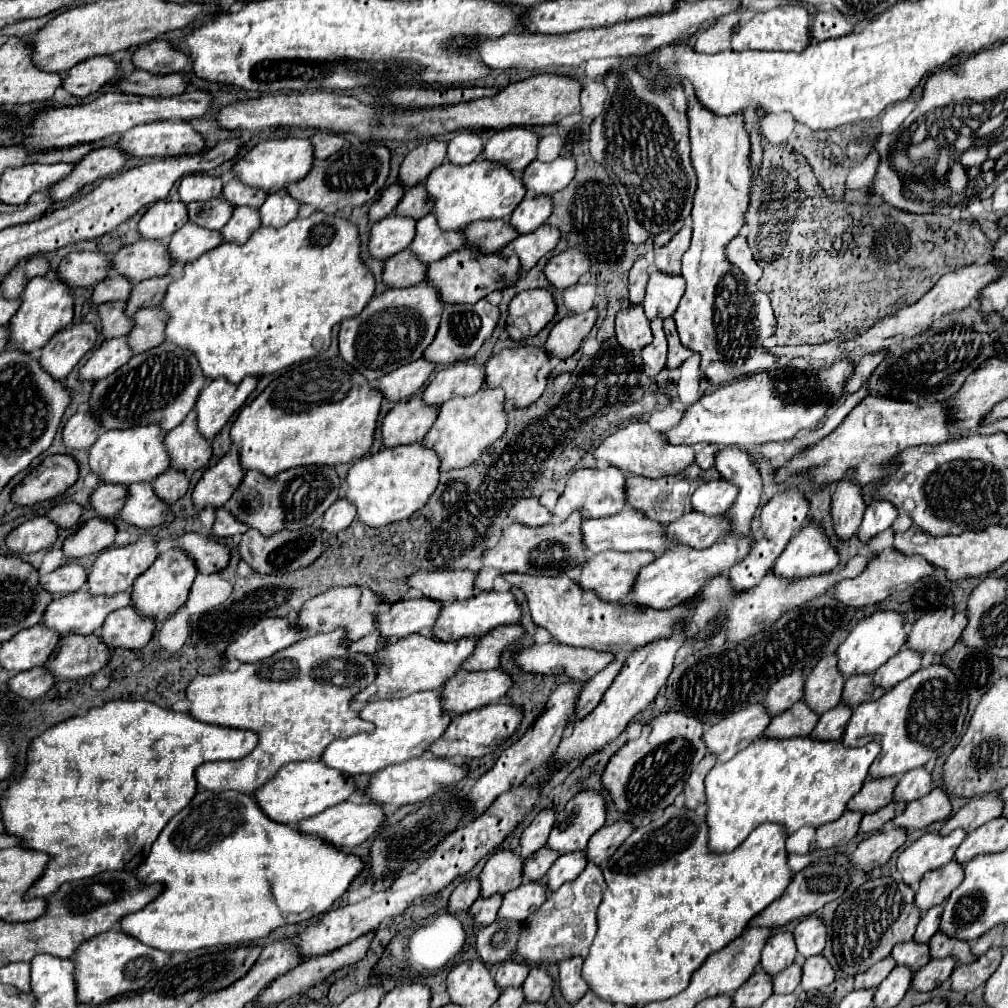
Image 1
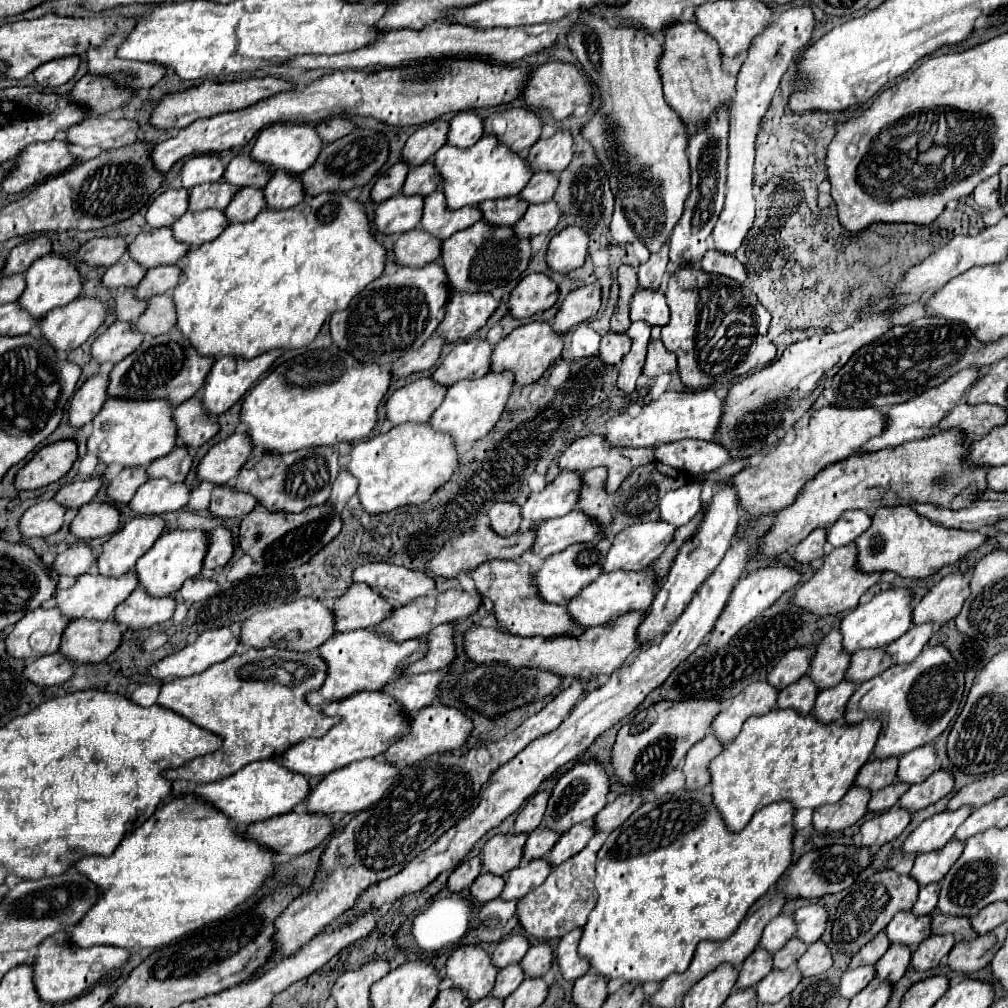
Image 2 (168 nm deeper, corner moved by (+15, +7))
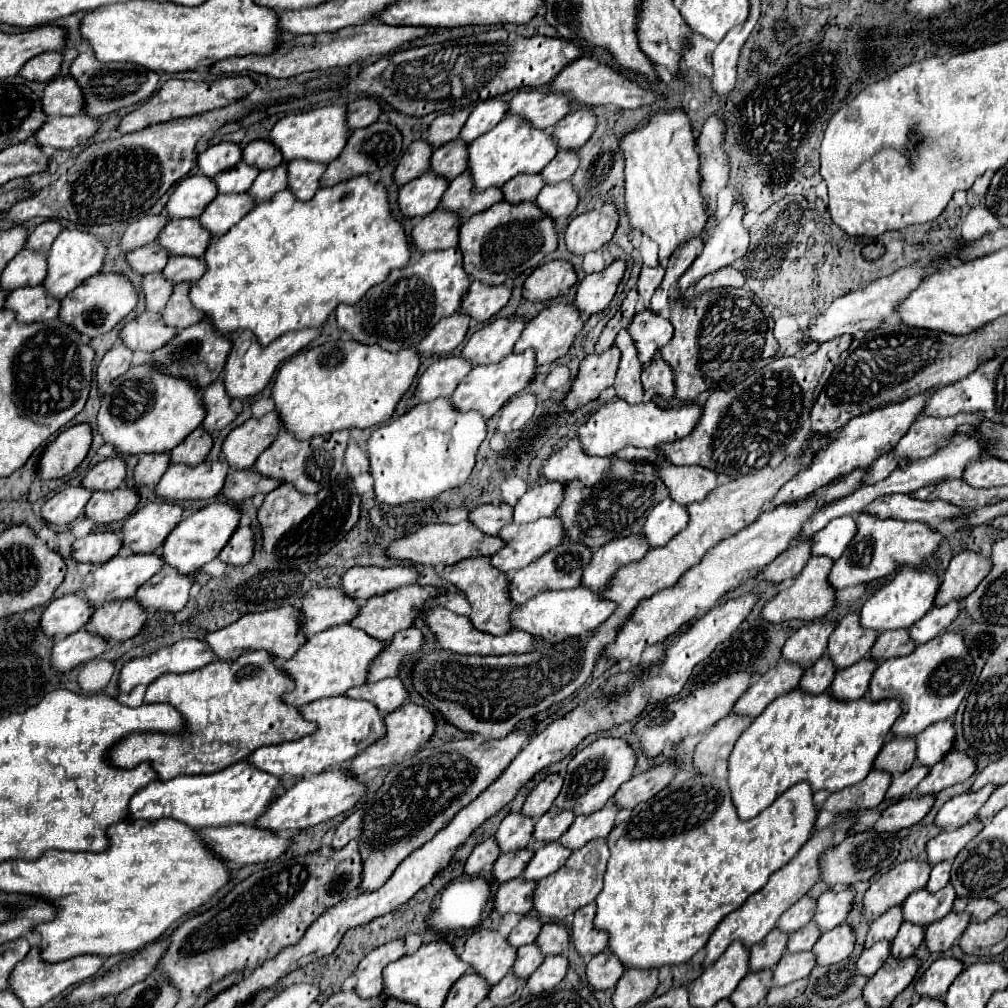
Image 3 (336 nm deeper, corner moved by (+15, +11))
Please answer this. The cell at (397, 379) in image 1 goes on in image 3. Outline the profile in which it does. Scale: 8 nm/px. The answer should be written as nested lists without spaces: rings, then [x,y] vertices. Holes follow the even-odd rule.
[[[455,312],[447,318],[441,318],[435,328],[427,334],[425,346],[421,344],[417,348],[419,354],[429,354],[429,356],[445,356],[451,354],[465,338],[467,328],[469,328],[469,316]]]

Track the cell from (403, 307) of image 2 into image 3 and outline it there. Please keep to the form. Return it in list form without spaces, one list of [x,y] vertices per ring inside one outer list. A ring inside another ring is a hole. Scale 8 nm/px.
[[[459,248],[427,252],[421,254],[421,260],[415,260],[401,270],[393,270],[385,282],[369,288],[357,304],[339,304],[335,310],[337,326],[349,332],[353,340],[377,344],[389,352],[415,348],[443,316],[459,310],[469,284]]]

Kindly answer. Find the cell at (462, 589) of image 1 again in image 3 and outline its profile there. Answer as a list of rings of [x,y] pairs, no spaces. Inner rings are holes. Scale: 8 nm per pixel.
[[[355,566],[349,568],[343,576],[343,590],[355,598],[357,602],[365,602],[373,596],[381,596],[383,592],[391,592],[393,588],[401,588],[407,584],[415,584],[419,580],[419,572],[411,566]]]

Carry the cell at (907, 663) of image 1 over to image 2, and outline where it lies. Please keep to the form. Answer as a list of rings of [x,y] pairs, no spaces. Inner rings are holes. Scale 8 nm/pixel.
[[[919,624],[909,628],[909,632],[905,632],[905,636],[901,636],[901,640],[895,640],[893,644],[889,644],[889,654],[893,656],[895,664],[907,664],[913,662],[921,650],[925,648],[925,644],[929,642],[929,638],[933,636],[933,624]]]

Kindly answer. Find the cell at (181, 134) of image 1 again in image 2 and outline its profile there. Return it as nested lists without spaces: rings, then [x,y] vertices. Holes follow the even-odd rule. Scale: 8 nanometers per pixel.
[[[111,116],[85,118],[65,130],[65,142],[83,148],[99,146],[101,150],[109,150],[133,144],[137,140],[135,138],[137,128],[139,128],[137,122],[125,118],[111,118]]]

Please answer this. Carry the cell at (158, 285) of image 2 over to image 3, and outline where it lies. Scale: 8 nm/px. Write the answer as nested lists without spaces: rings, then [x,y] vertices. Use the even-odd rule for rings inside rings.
[[[171,256],[163,276],[177,284],[177,282],[193,282],[197,280],[197,276],[201,276],[201,272],[205,272],[205,262],[201,258],[189,258],[189,256]]]

